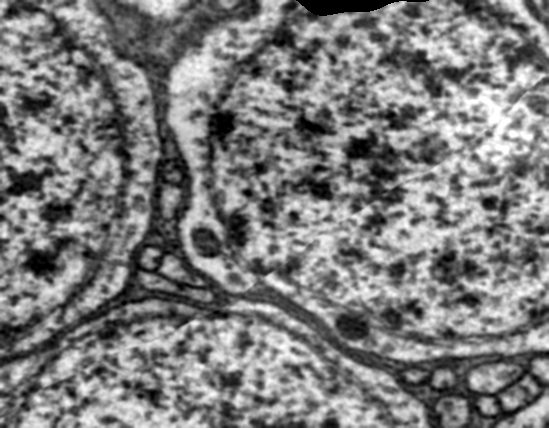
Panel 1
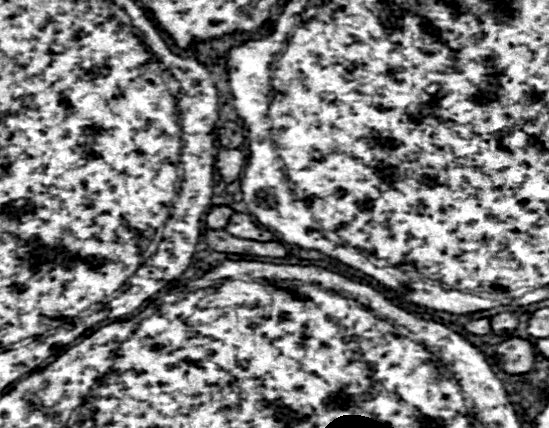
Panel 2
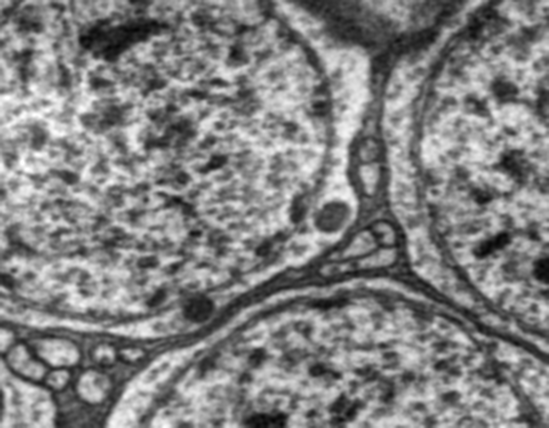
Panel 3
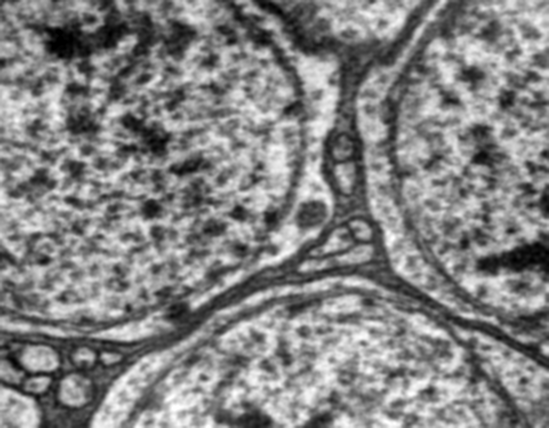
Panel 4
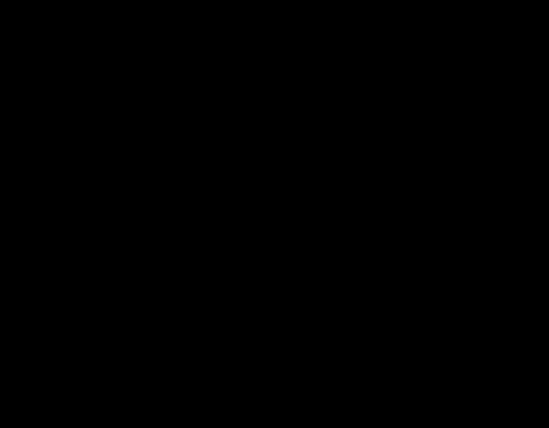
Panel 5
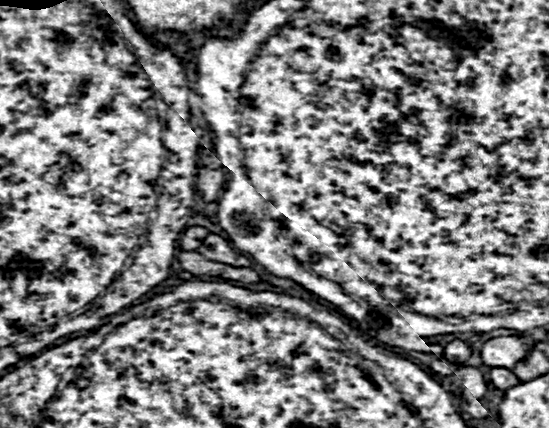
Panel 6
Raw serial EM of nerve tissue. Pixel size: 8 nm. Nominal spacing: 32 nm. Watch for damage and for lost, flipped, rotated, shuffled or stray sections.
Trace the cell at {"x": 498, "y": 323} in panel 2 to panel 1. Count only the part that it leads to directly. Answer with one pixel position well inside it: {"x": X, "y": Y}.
{"x": 445, "y": 378}

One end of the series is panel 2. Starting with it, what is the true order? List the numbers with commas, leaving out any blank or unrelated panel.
2, 4, 6, 3, 1

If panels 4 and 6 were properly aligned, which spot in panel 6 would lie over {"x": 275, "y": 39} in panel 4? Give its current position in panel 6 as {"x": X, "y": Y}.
{"x": 266, "y": 31}

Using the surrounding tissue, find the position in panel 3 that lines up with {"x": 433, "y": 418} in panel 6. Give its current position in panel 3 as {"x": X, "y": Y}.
{"x": 140, "y": 405}

